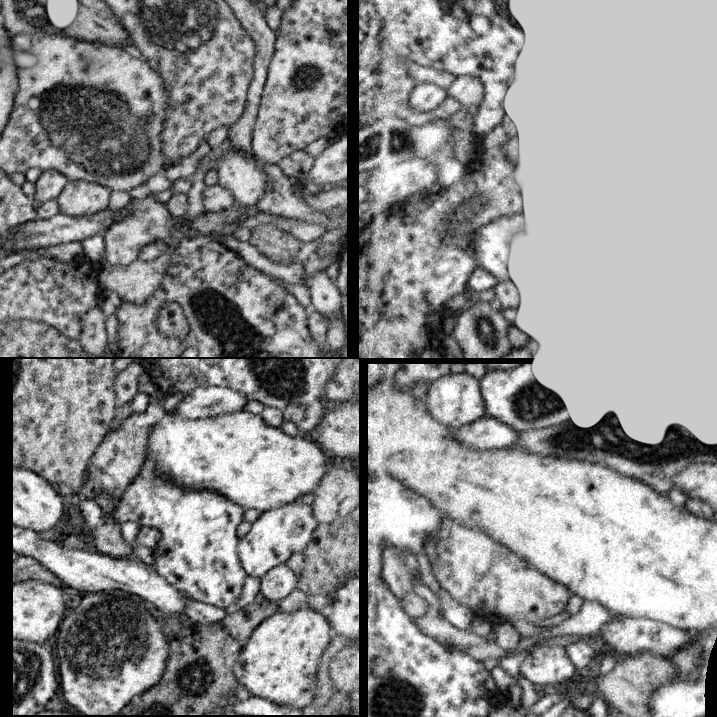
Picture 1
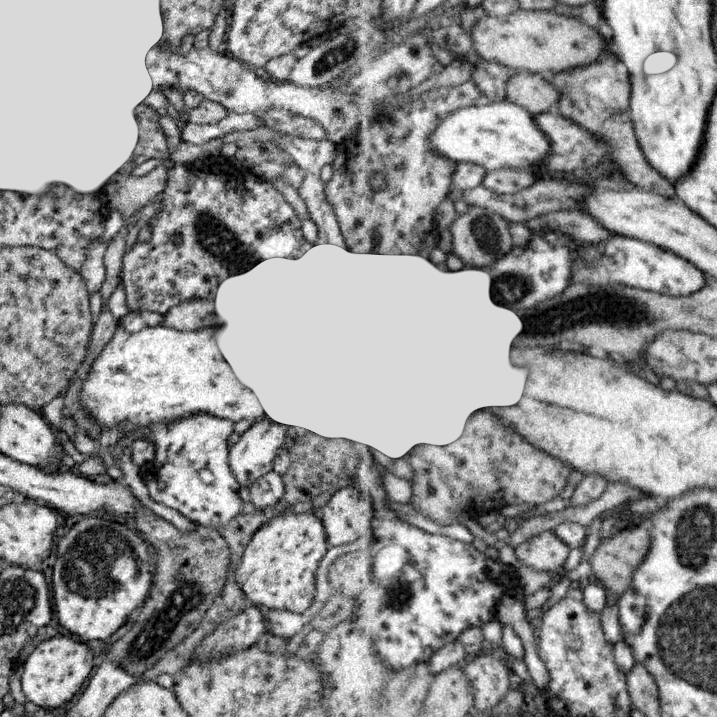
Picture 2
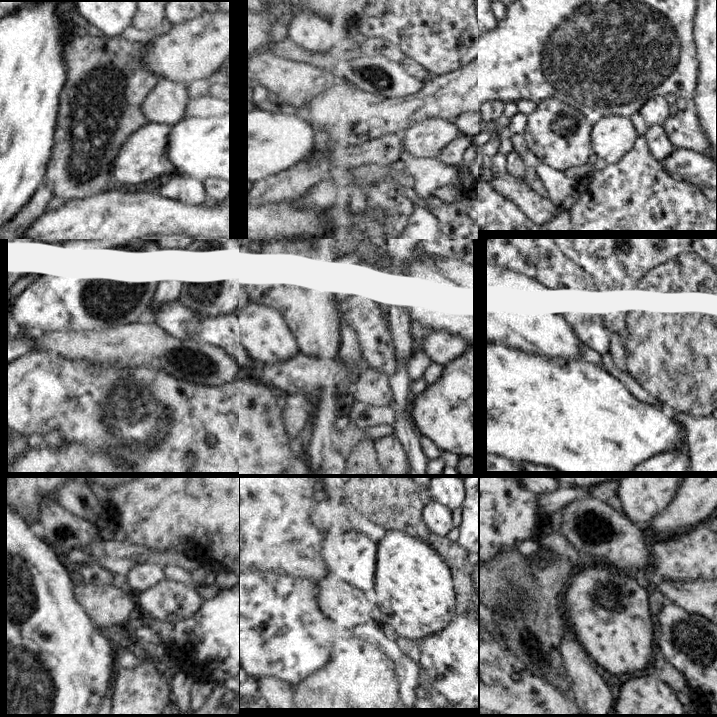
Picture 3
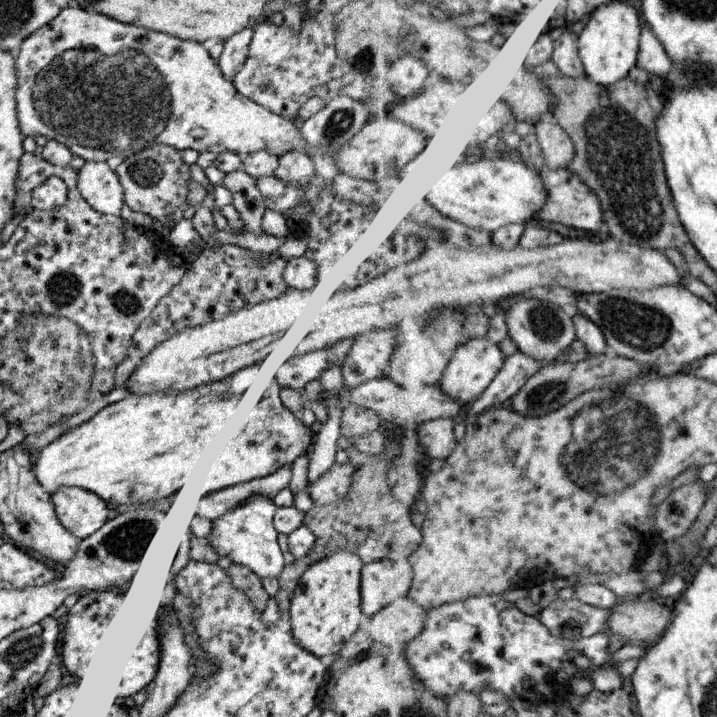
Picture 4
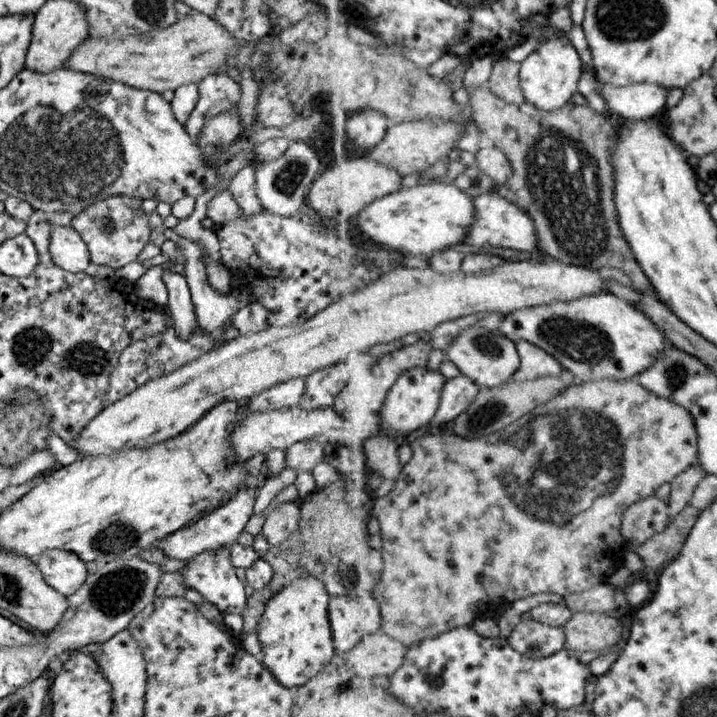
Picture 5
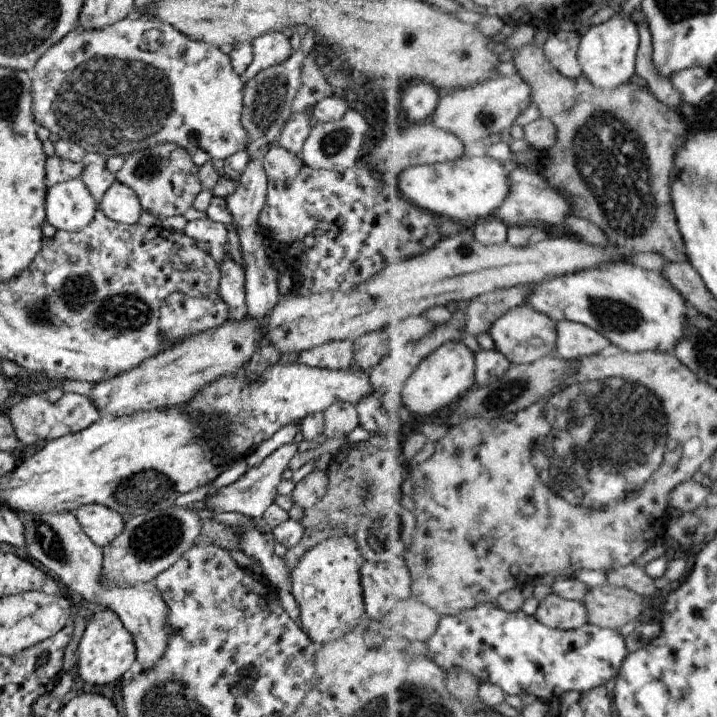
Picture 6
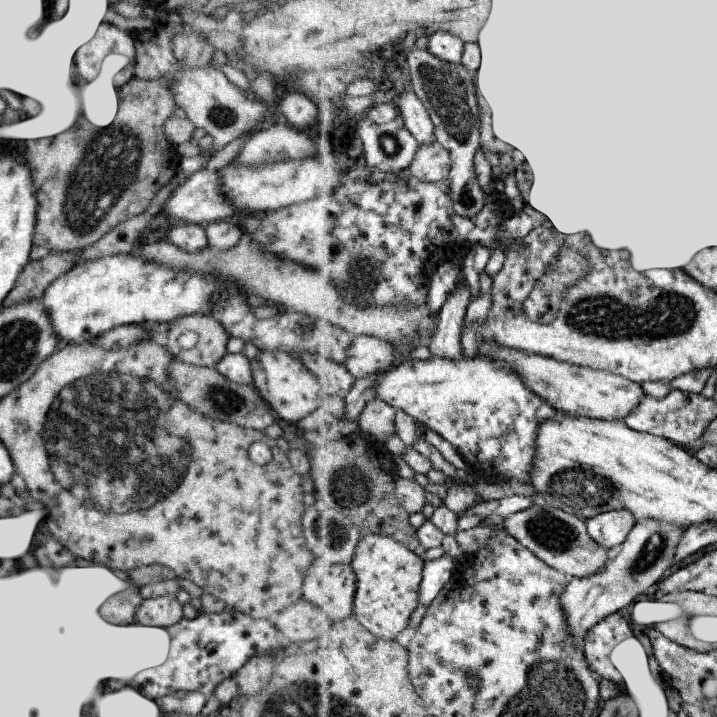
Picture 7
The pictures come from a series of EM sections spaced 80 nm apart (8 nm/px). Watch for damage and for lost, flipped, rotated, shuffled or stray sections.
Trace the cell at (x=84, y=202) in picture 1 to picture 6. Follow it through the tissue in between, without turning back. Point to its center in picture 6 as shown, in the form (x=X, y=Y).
(x=119, y=204)

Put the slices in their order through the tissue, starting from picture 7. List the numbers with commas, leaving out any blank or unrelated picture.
7, 6, 5, 4, 3, 2, 1

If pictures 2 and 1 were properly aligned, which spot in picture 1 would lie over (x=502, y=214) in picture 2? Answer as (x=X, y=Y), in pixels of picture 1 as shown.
(x=509, y=324)

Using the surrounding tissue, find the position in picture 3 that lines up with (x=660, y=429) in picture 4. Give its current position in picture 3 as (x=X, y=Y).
(x=82, y=403)

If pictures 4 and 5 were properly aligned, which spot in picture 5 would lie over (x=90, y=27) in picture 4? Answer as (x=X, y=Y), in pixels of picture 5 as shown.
(x=45, y=85)

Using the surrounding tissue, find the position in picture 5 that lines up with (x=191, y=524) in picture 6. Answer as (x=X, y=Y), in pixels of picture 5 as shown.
(x=159, y=570)

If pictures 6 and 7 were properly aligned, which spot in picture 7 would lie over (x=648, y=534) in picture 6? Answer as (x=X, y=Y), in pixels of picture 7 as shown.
(x=68, y=534)

